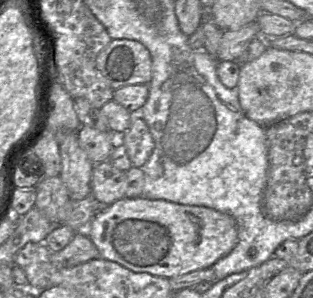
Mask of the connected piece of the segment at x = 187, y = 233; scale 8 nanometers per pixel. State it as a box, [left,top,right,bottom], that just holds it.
[86,197,238,279]

